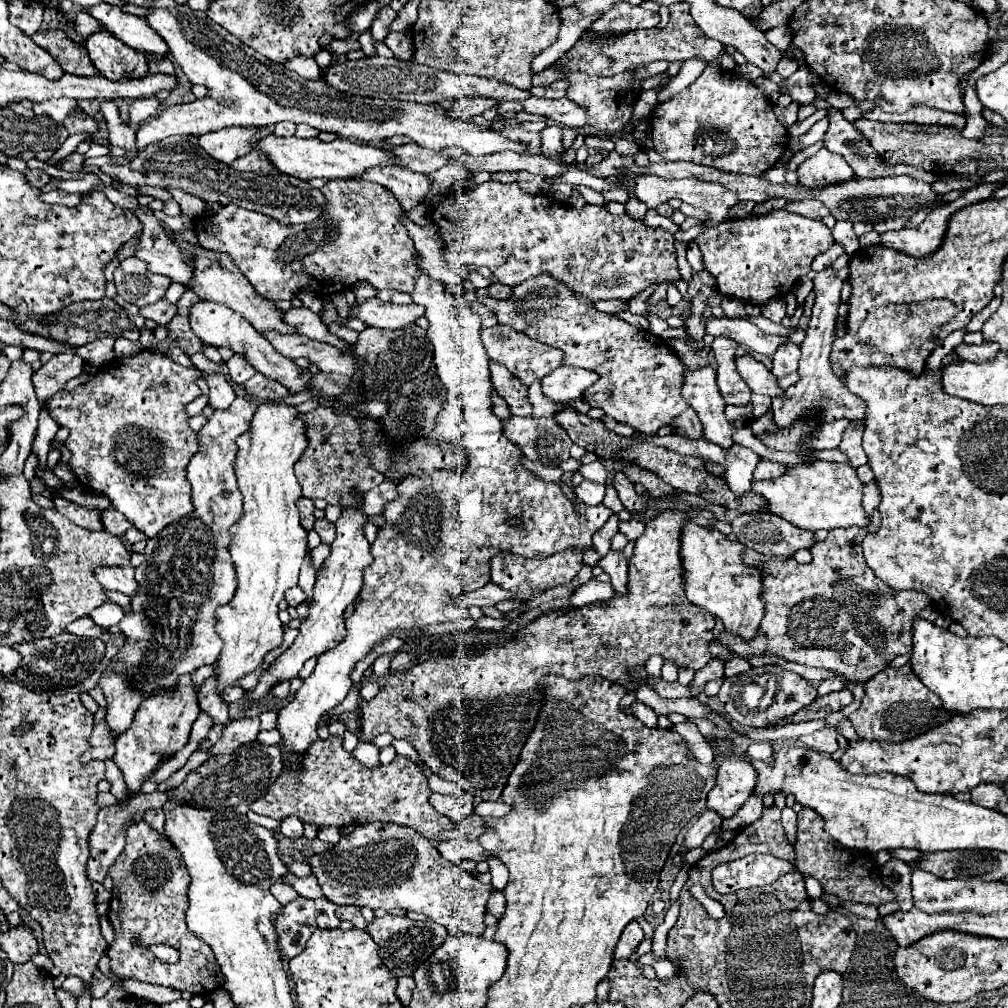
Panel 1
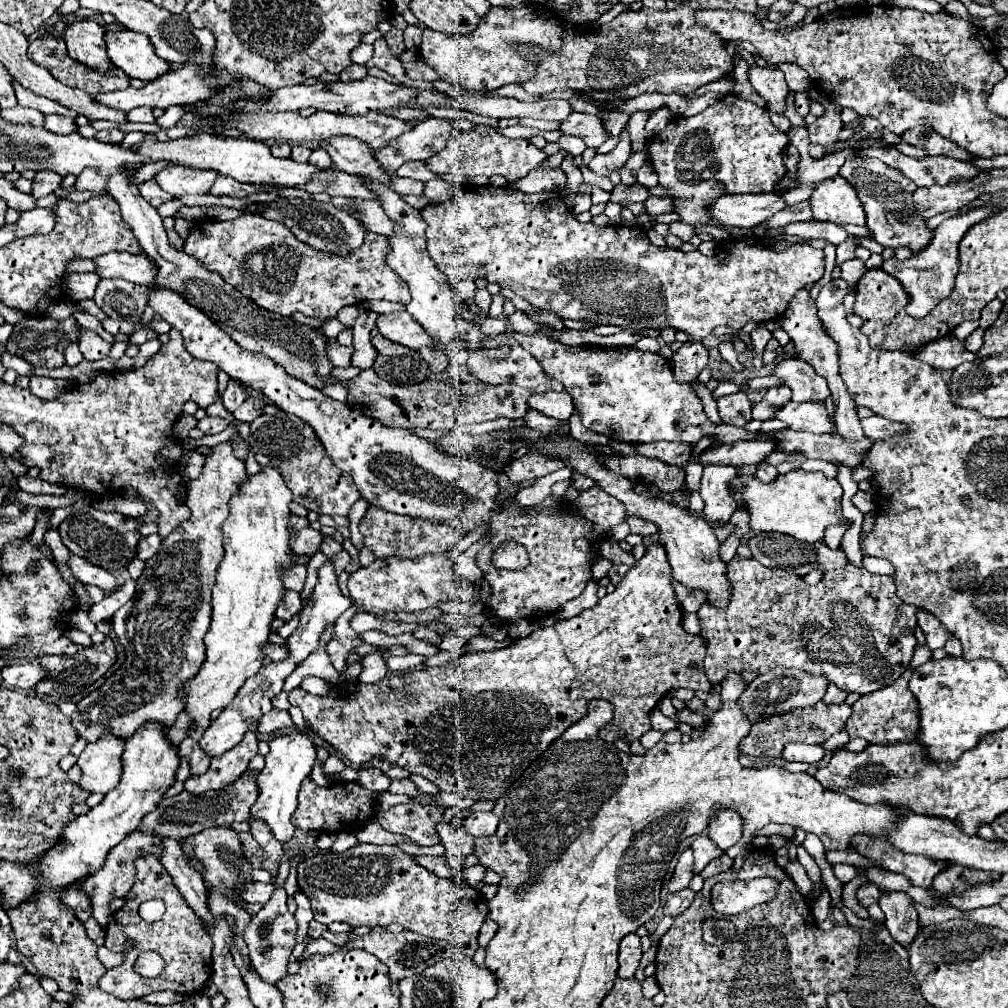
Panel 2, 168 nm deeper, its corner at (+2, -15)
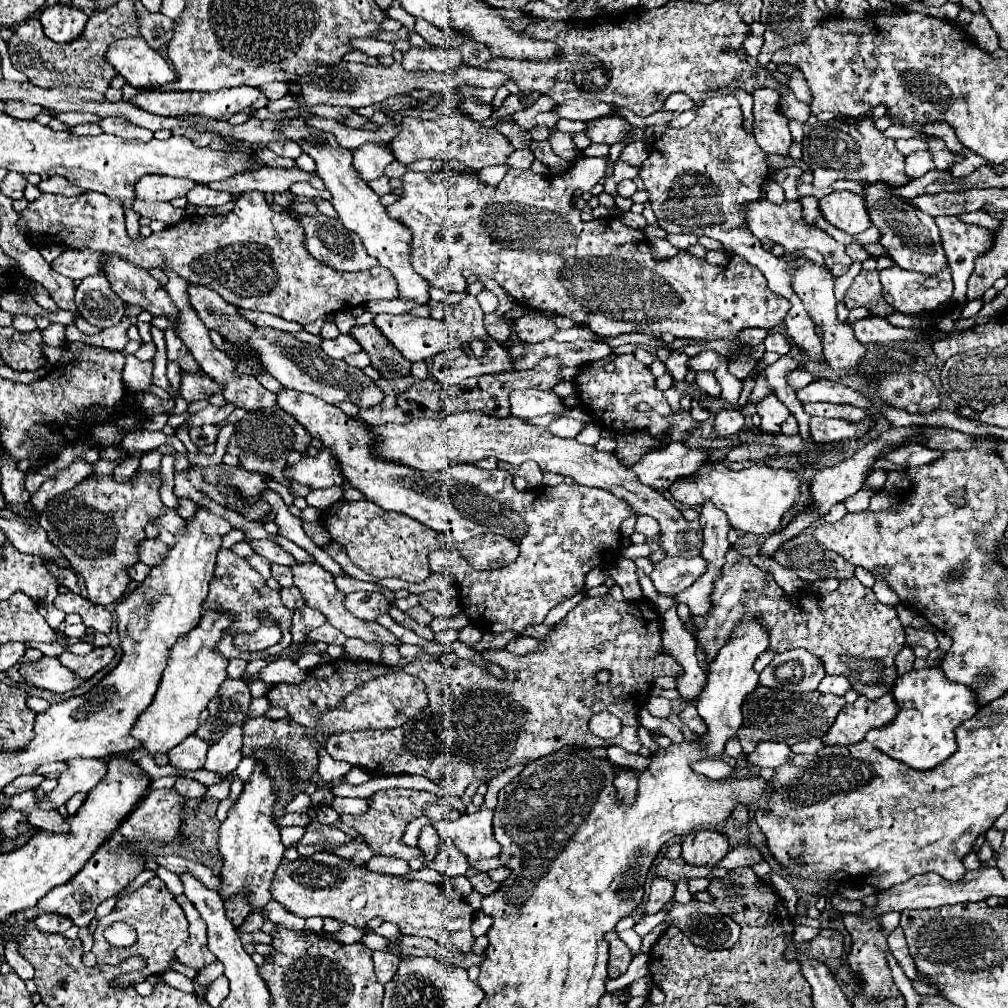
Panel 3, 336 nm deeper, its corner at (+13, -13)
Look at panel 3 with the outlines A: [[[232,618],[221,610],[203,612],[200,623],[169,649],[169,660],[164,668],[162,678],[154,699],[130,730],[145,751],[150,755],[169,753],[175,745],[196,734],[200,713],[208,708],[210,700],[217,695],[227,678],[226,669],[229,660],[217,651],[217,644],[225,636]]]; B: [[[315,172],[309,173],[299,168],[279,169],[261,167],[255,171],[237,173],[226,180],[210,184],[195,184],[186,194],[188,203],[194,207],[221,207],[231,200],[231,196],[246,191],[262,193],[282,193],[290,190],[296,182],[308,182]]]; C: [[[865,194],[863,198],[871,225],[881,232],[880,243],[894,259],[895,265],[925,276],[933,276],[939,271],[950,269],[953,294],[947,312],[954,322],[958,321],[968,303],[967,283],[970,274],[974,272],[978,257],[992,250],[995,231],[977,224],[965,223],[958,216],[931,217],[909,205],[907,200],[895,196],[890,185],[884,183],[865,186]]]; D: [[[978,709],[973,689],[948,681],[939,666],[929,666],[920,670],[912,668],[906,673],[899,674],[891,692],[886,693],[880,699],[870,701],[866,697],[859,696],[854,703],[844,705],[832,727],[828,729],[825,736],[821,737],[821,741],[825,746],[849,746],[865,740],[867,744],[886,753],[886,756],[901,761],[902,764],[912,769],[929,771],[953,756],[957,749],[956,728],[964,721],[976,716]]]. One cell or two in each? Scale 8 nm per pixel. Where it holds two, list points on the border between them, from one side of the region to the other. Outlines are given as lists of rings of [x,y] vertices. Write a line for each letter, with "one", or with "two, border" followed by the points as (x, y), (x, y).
A: one
B: two, border (206, 185), (216, 190), (226, 191), (231, 195)
C: two, border (935, 218), (934, 221), (940, 233), (942, 247), (949, 267)
D: two, border (891, 691), (898, 712), (886, 724), (871, 729), (865, 735), (865, 739)

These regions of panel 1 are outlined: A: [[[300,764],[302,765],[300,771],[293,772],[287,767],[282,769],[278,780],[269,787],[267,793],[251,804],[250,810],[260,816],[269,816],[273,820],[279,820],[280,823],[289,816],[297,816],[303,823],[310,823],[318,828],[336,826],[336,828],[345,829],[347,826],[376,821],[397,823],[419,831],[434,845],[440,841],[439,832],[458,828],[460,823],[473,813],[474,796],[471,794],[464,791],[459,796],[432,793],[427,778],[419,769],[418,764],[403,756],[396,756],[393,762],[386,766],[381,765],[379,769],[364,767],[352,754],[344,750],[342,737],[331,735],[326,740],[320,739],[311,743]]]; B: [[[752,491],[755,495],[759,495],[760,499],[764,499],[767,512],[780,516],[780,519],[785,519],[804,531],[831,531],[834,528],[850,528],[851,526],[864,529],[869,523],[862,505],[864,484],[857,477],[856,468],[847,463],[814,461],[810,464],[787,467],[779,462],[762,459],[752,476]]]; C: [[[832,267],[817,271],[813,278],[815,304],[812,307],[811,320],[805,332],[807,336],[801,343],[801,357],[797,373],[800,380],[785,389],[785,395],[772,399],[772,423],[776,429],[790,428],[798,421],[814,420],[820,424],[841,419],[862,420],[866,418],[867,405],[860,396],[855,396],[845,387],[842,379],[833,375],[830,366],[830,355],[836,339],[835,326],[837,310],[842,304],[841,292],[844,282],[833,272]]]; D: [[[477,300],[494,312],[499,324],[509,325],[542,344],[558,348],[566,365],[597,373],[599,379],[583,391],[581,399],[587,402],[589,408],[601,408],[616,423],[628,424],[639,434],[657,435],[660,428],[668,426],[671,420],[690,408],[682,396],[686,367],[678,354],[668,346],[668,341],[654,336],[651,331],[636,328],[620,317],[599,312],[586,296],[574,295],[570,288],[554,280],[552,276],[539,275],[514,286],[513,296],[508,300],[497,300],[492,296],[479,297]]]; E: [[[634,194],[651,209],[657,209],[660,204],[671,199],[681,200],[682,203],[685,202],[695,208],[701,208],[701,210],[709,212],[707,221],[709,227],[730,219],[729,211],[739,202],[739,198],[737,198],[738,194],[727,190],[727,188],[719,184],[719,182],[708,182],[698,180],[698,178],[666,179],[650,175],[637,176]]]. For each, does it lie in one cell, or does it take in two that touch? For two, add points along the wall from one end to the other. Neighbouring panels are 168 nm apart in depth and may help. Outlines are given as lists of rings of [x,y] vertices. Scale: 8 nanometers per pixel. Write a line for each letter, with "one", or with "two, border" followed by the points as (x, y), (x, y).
A: two, border (431, 792), (428, 803), (458, 826)
B: two, border (788, 467), (777, 477), (752, 479)
C: one
D: one
E: one

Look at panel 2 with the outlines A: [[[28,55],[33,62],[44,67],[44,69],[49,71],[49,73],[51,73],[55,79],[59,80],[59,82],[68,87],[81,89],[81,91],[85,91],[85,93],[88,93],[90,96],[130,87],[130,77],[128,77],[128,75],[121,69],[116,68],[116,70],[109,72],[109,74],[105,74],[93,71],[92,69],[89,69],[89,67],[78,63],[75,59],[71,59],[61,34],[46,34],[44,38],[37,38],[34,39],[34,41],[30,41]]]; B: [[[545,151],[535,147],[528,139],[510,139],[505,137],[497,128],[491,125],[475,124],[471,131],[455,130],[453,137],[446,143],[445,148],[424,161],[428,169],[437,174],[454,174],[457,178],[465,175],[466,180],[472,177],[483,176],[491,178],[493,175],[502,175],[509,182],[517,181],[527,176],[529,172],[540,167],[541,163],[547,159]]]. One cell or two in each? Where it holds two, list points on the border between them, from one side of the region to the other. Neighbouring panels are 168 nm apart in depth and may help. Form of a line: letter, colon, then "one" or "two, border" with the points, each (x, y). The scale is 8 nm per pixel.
A: one
B: one

